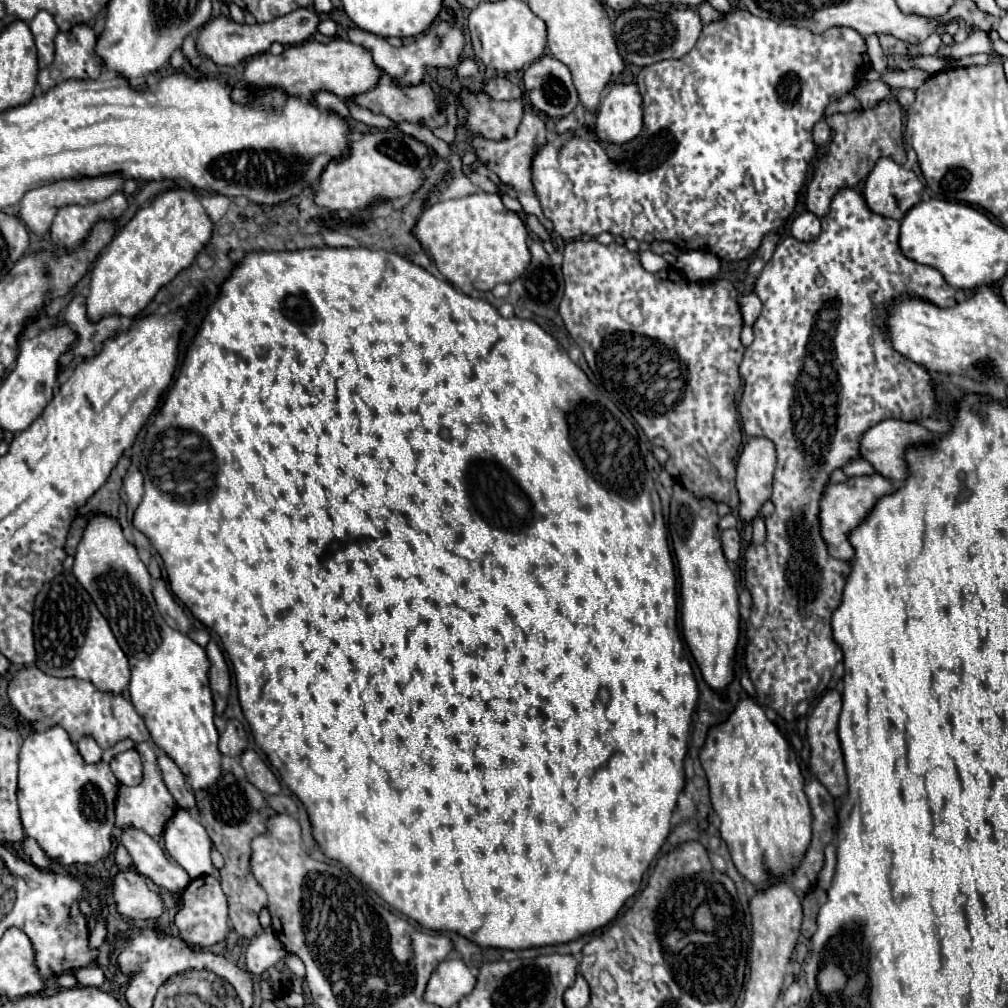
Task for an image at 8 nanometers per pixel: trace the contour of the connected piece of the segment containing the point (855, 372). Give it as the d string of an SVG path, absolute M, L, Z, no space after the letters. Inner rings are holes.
M840 189L834 199L832 199L832 207L830 213L822 219L822 233L814 239L814 241L796 241L794 237L786 237L782 239L776 249L772 259L764 265L754 293L760 297L762 301L762 315L754 325L754 341L750 347L746 347L744 357L740 361L740 379L744 381L744 393L740 399L740 419L742 419L742 427L746 431L748 437L766 437L774 443L776 447L776 471L774 471L774 489L772 489L772 503L776 507L776 511L766 519L766 529L768 529L768 539L762 545L750 545L744 553L746 559L746 587L752 595L752 587L762 587L762 597L766 599L760 605L752 603L752 613L750 613L750 621L748 621L748 637L750 643L746 647L746 667L750 673L750 681L756 687L756 695L758 695L758 703L762 707L770 707L774 709L780 717L784 717L786 721L792 721L796 717L796 707L800 703L812 703L820 691L824 693L832 671L836 667L838 661L842 661L842 651L838 649L838 645L832 641L832 627L830 627L830 619L834 609L840 605L842 601L842 591L846 585L846 577L850 575L850 565L846 561L834 559L830 557L824 539L820 537L820 523L818 523L818 503L822 497L822 491L828 485L828 477L834 469L840 469L844 463L848 463L850 459L858 457L858 445L862 435L874 427L876 423L884 421L886 417L910 417L910 419L920 419L920 417L928 417L934 411L934 391L930 387L930 375L924 371L924 367L920 367L918 363L912 363L910 359L902 357L900 353L894 351L894 347L890 345L888 339L888 329L886 329L886 303L890 303L892 299L896 299L902 293L914 293L922 299L928 299L934 305L940 307L952 307L954 301L954 287L950 287L944 281L944 275L928 265L920 265L912 259L906 259L898 247L898 235L900 235L900 223L888 217L880 217L876 213L872 213L866 203L864 197L854 191L854 189ZM786 587L794 587L794 597L790 601L784 601L784 591Z

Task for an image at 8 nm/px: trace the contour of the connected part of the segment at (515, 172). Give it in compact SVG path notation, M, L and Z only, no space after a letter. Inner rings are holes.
M524 113L516 137L506 139L506 141L492 141L492 139L484 139L484 137L476 137L476 139L472 139L472 145L476 149L478 159L488 169L492 169L500 177L502 183L510 185L516 191L530 191L532 189L532 157L534 157L536 149L540 149L544 145L544 141L546 141L544 121L536 113Z

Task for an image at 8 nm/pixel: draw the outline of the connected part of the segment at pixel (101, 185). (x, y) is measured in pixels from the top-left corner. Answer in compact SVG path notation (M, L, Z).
M102 175L102 177L94 177L94 179L74 179L74 181L56 181L52 185L44 185L44 187L28 191L20 201L18 217L20 217L20 221L24 221L24 225L32 233L44 235L50 229L52 219L54 219L54 215L60 207L70 205L70 203L90 205L90 203L96 203L96 201L104 201L112 193L122 191L122 183L124 183L124 179L120 175Z

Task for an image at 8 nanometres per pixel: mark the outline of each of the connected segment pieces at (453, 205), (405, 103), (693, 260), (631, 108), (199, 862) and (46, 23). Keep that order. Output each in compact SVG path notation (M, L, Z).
M484 191L430 205L422 213L414 235L438 265L438 271L466 295L474 289L492 291L498 283L512 283L530 261L524 221L518 213L506 209L498 195Z
M382 73L378 87L374 87L374 89L368 91L368 93L362 93L362 95L354 97L354 101L356 101L360 107L370 109L372 113L386 115L388 119L392 119L392 121L396 121L396 123L400 123L400 121L410 121L410 123L416 123L416 125L422 125L422 127L428 127L428 129L436 129L436 127L446 125L446 117L444 117L444 113L440 111L438 101L436 101L436 95L434 95L434 89L432 89L428 83L420 83L420 85L416 85L416 87L400 87L390 75Z
M684 251L678 255L678 261L674 267L680 269L690 281L706 283L718 275L720 261L716 255L706 251Z
M614 83L606 89L596 115L596 135L624 145L642 131L642 97L634 83Z
M178 809L168 821L164 829L164 845L170 857L186 869L190 879L214 873L210 859L212 841L206 829L192 819L186 809Z
M40 11L28 25L38 47L38 65L44 69L54 59L54 37L58 33L58 27L48 11Z

